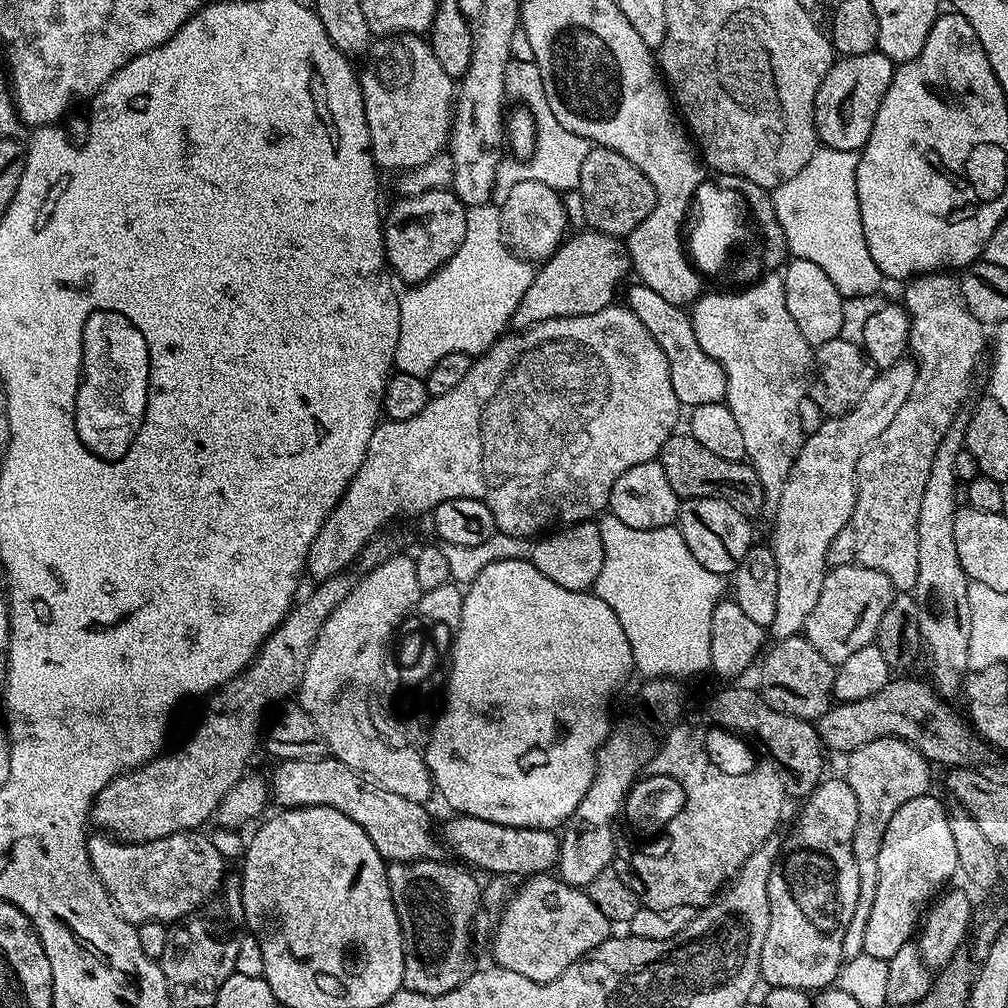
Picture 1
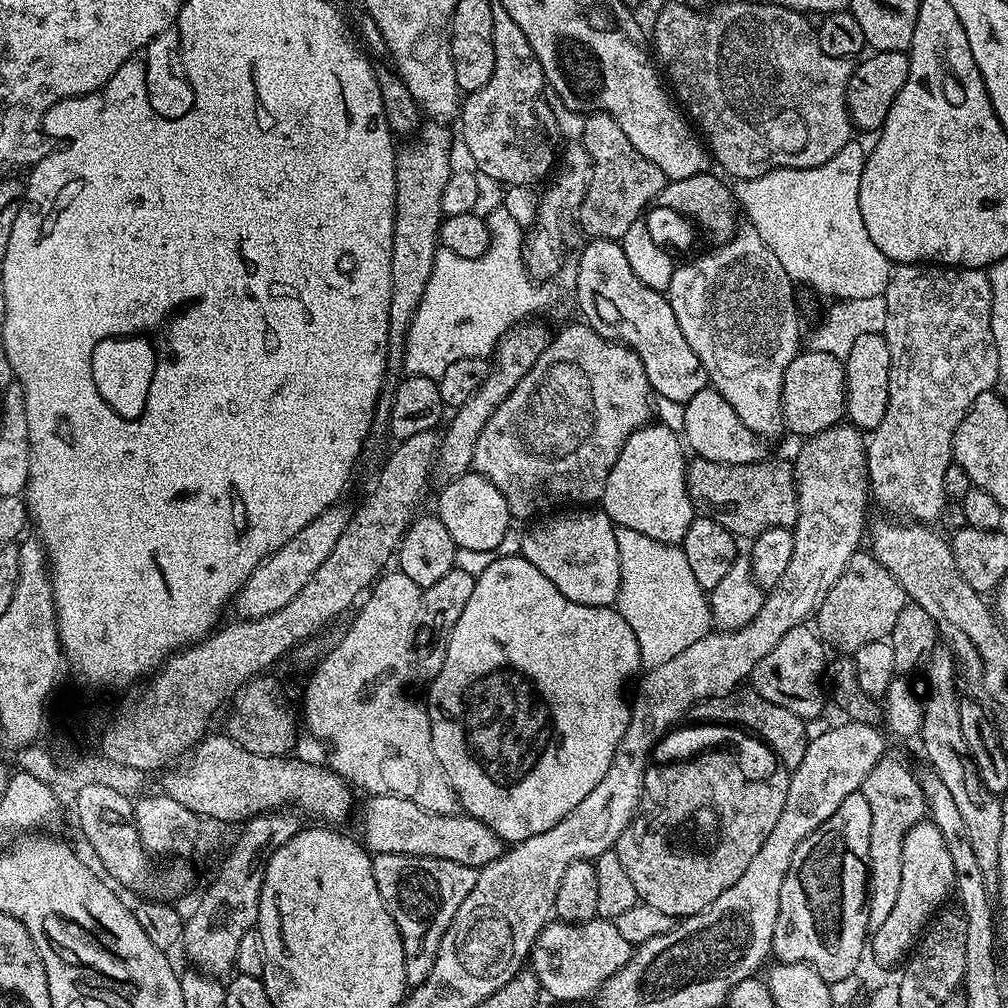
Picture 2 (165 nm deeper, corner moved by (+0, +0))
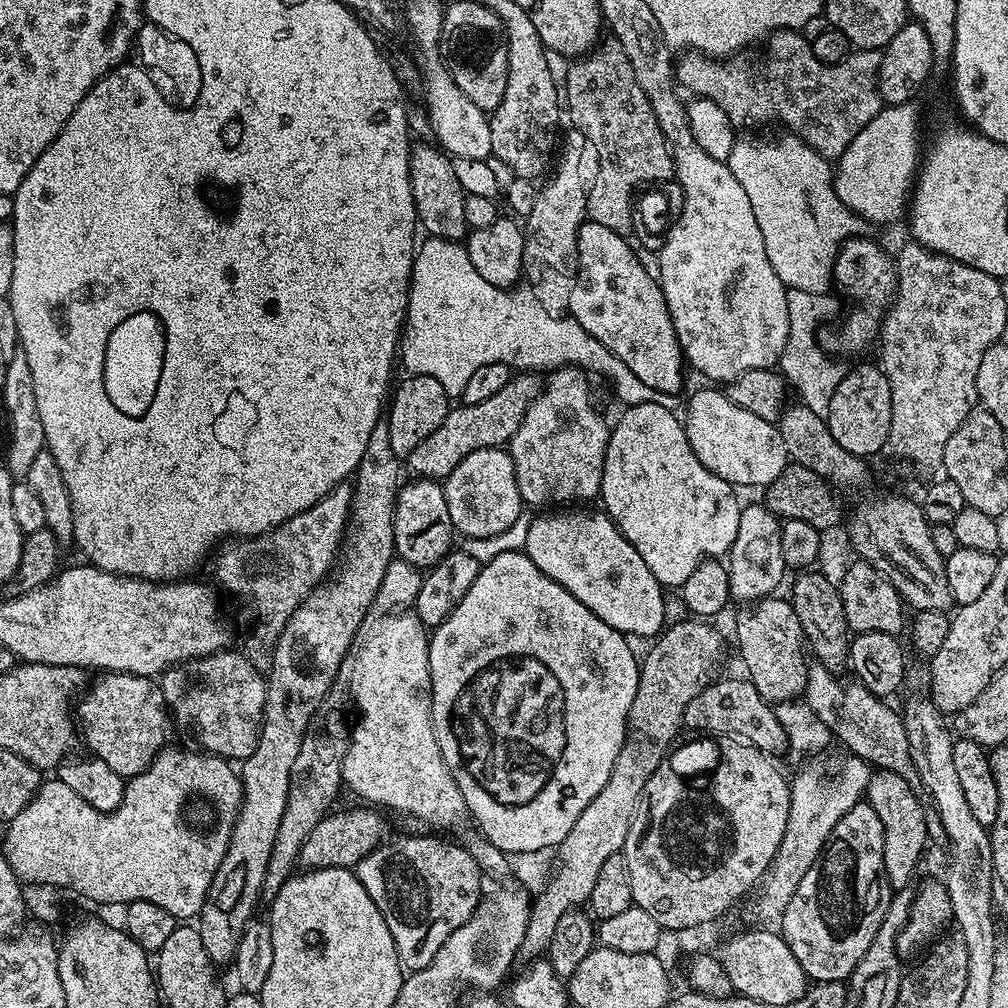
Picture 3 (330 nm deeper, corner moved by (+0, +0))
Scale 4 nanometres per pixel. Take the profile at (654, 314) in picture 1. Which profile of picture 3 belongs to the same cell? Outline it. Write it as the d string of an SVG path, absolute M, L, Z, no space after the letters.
M586 219L578 230L577 236L577 276L576 285L570 296L568 312L571 319L576 320L606 350L618 354L626 366L630 366L633 381L645 384L656 392L676 392L684 384L684 368L686 361L684 351L674 330L674 322L668 313L664 295L660 289L657 277L644 269L642 261L636 257L634 249L628 245L629 241L623 236L614 234L606 226Z

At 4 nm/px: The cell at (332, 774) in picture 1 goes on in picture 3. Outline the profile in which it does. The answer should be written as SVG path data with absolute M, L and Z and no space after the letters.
M105 672L97 677L93 684L91 681L87 685L74 708L79 735L83 743L84 740L88 743L87 751L106 762L114 774L125 778L142 774L166 744L160 729L164 716L166 720L160 685L153 677L135 676L129 672Z

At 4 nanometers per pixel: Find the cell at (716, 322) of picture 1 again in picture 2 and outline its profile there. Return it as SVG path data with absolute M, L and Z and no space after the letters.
M752 227L742 228L716 246L713 252L676 267L666 295L674 310L674 318L678 318L678 326L682 326L686 342L690 342L690 350L698 354L698 362L702 362L706 370L709 385L722 394L730 406L734 406L734 414L742 418L745 426L750 426L761 440L771 442L786 432L780 405L782 382L786 366L790 366L802 348L800 316L796 313L797 289L786 270L782 270L782 262L774 258L770 246L758 238Z

